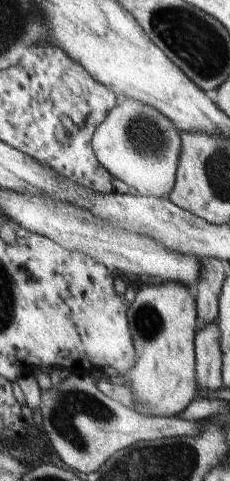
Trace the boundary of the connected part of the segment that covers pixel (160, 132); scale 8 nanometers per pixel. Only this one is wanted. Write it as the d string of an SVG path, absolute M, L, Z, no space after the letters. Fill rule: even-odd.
M121 98L119 105L111 109L106 120L94 133L93 148L99 163L107 168L113 177L126 183L128 187L132 187L134 192L142 196L169 198L176 183L182 140L180 130L173 121L153 106L148 106L131 98Z

